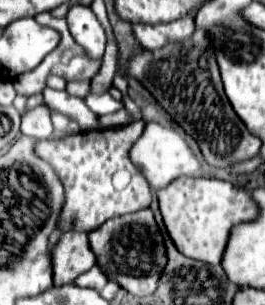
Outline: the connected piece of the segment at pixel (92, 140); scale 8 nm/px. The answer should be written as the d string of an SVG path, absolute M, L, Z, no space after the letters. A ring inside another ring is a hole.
M137 120L121 128L101 130L101 134L79 132L77 136L69 136L65 140L41 140L37 144L37 154L51 162L65 186L65 210L61 214L57 234L53 234L53 244L65 230L91 232L113 216L123 216L149 208L153 190L129 158L129 150L143 134L143 128L145 122ZM115 172L119 172L119 178L115 176Z

